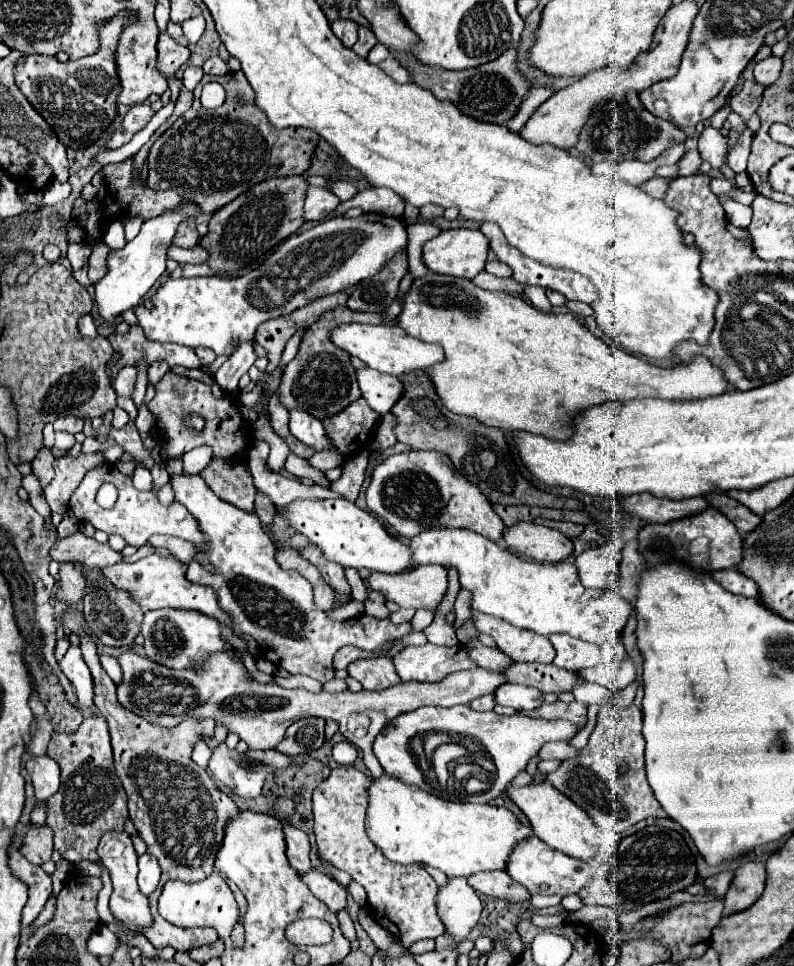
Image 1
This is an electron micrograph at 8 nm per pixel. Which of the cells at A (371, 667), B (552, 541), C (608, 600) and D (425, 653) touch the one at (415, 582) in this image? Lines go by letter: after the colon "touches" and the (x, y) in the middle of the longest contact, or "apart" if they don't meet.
A: apart
B: apart
C: touches (432, 563)
D: apart

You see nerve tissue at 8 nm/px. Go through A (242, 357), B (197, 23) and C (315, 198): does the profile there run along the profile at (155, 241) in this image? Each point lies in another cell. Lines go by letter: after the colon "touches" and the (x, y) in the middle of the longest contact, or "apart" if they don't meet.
A: apart
B: apart
C: apart

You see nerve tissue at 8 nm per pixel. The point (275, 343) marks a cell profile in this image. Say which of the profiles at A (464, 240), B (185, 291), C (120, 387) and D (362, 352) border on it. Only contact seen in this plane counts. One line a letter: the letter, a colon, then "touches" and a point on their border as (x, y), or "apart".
A: apart
B: touches (297, 308)
C: apart
D: apart

